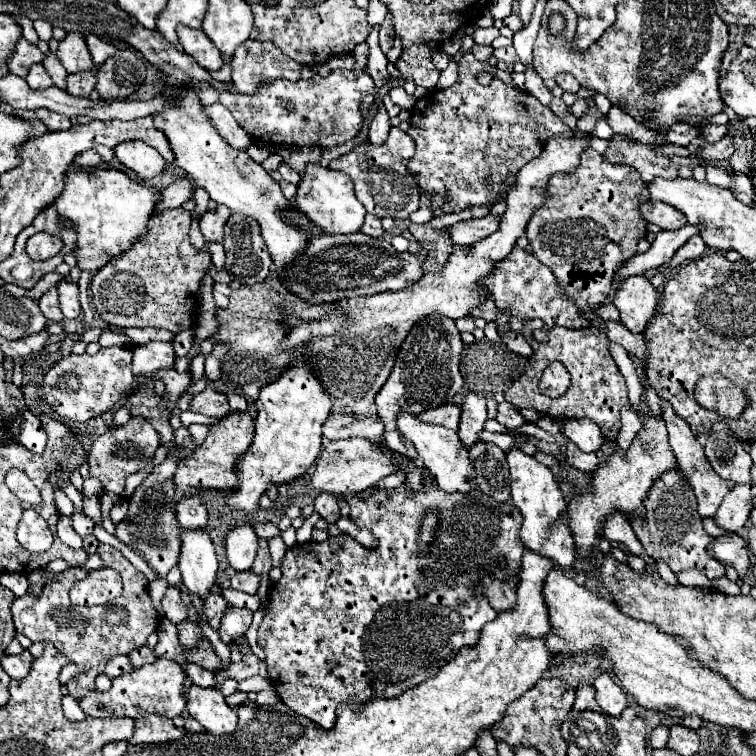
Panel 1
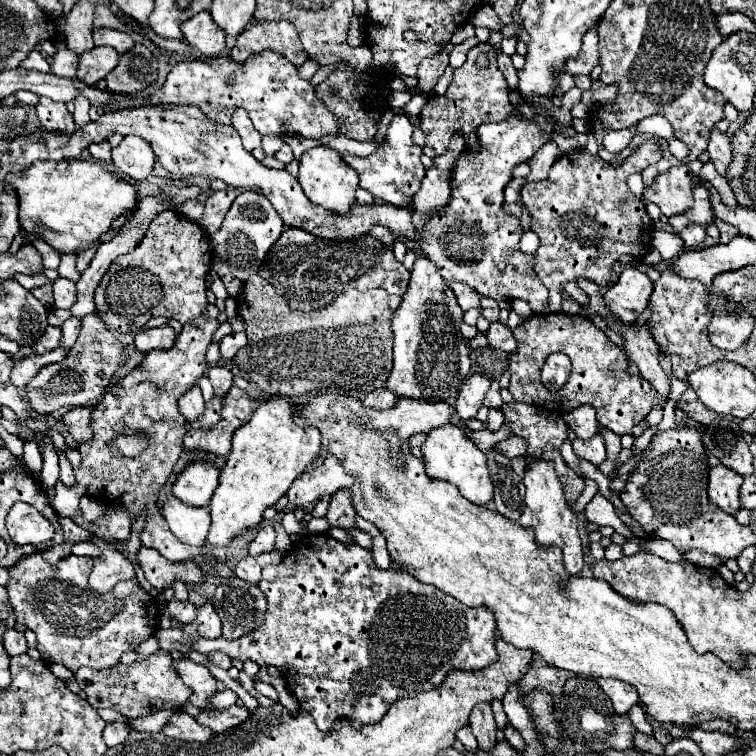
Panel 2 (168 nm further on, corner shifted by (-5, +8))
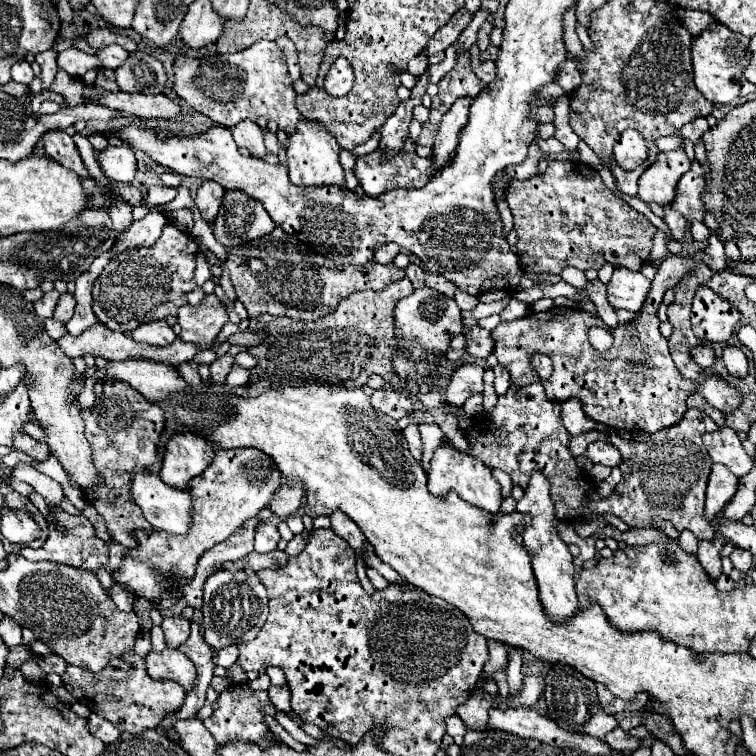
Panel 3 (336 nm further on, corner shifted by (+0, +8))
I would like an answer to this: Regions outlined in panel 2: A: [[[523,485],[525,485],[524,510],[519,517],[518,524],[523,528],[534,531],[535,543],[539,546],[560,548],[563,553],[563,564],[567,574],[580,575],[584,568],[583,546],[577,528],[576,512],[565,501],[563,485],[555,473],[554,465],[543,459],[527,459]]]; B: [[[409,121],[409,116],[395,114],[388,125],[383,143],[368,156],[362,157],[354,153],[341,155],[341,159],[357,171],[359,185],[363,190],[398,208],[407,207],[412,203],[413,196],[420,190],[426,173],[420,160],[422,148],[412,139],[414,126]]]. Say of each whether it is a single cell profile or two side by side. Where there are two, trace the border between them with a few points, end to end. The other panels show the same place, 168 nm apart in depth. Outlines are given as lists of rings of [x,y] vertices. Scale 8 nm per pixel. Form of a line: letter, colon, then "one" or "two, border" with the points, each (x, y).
A: one
B: one

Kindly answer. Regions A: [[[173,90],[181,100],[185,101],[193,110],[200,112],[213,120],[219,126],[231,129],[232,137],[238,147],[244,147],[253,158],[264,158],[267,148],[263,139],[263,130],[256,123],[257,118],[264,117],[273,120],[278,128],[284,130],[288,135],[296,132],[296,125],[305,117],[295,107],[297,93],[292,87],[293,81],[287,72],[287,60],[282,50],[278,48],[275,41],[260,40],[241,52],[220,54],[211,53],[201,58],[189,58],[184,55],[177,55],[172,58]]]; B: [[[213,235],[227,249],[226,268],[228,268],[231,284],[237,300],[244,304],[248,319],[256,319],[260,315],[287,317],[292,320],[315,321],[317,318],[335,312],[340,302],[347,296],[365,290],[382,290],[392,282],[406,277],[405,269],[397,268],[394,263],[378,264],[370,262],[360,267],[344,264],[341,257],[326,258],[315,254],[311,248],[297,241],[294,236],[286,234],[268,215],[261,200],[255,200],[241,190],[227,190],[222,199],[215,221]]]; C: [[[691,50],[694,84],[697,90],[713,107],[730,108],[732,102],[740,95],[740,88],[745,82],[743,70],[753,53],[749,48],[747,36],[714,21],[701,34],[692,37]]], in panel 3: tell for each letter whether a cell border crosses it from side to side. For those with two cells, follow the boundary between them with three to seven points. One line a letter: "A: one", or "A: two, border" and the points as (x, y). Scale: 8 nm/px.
A: two, border (255, 122), (249, 118), (242, 119), (230, 128)
B: two, border (276, 227), (264, 235), (227, 249)
C: one

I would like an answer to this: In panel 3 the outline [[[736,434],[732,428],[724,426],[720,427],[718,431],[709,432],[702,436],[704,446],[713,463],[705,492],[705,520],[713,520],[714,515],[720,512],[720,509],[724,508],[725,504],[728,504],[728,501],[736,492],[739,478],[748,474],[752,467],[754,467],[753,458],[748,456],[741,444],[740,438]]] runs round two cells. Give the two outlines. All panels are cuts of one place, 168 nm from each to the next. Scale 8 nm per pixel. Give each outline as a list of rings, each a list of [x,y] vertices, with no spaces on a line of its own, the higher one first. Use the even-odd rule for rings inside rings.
[[[728,426],[702,436],[711,462],[728,468],[736,477],[742,478],[754,467],[753,458],[744,450],[737,433]]]
[[[713,463],[705,492],[705,520],[713,520],[714,515],[728,504],[736,492],[737,484],[739,478],[734,473],[723,465]]]

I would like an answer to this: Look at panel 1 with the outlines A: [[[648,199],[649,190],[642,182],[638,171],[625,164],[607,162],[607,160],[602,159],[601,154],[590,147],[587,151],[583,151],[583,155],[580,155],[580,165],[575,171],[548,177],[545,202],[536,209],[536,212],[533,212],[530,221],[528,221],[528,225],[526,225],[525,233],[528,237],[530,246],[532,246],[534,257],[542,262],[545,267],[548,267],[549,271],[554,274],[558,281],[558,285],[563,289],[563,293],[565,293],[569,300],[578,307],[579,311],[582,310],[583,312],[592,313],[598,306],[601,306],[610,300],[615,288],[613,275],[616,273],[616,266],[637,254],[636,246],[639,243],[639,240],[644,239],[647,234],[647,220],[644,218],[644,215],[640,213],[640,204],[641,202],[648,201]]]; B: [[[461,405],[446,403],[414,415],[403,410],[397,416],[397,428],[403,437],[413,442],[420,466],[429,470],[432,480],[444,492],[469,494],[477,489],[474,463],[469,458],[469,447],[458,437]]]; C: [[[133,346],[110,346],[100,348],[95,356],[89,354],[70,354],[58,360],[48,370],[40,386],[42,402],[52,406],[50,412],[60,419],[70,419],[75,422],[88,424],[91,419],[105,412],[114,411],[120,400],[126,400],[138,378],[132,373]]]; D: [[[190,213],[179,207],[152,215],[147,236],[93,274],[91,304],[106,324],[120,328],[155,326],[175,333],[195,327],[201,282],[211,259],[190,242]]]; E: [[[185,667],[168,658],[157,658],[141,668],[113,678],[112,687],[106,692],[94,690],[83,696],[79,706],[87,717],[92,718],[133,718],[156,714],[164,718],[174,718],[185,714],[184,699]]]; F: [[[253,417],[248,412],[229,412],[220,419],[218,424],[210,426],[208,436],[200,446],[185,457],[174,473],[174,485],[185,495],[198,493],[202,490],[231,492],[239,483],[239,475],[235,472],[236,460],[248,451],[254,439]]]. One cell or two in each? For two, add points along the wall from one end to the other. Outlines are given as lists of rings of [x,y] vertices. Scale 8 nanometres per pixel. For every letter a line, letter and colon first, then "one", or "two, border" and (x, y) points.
A: one
B: two, border (418, 416), (425, 422), (441, 425), (456, 431)
C: one
D: one
E: one
F: one

